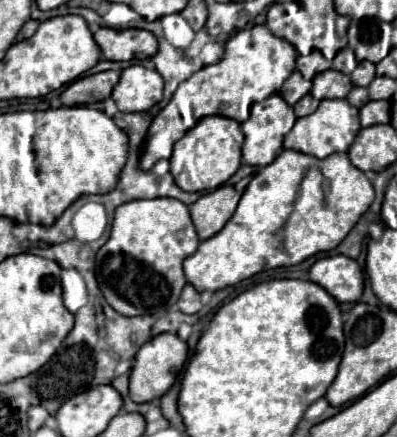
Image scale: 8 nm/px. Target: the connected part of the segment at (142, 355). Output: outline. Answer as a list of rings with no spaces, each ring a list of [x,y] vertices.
[[[164,332],[148,340],[134,356],[134,366],[130,372],[130,398],[134,402],[150,402],[162,398],[168,392],[168,388],[174,384],[186,358],[188,358],[188,346],[176,334]]]

